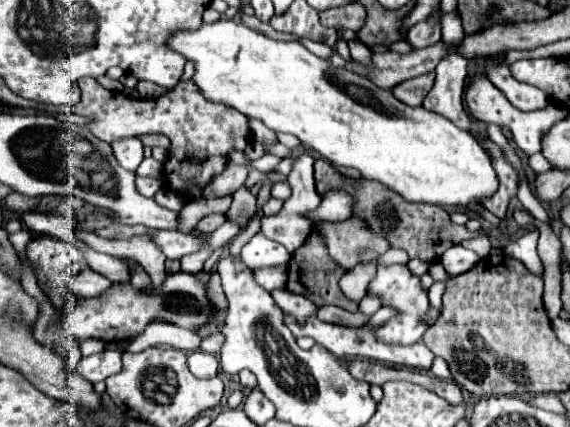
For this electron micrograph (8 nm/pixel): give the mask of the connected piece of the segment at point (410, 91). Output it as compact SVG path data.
M434 71L414 77L414 79L408 79L404 83L398 83L392 89L392 93L406 105L422 105L424 97L432 89L432 85L434 85Z

